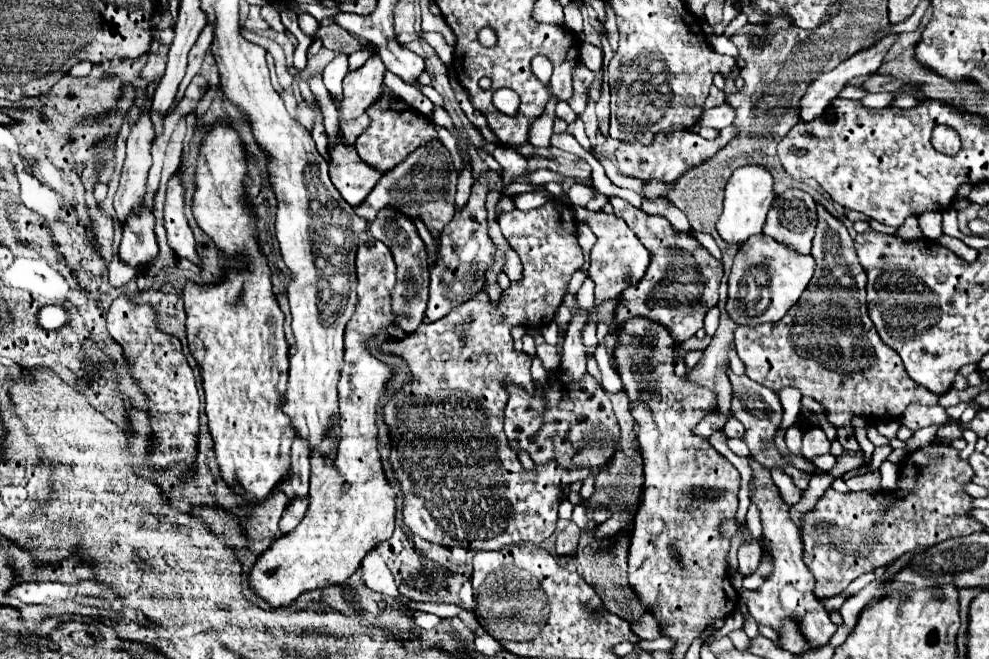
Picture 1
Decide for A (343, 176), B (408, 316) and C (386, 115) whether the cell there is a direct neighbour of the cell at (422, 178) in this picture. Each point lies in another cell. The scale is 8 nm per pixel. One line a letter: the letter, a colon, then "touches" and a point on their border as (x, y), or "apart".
A: touches (370, 192)
B: touches (395, 208)
C: touches (409, 153)

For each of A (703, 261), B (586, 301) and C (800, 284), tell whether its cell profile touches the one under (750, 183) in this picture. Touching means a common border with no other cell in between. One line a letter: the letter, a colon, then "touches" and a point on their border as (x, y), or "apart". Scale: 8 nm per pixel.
A: apart
B: apart
C: touches (749, 237)

